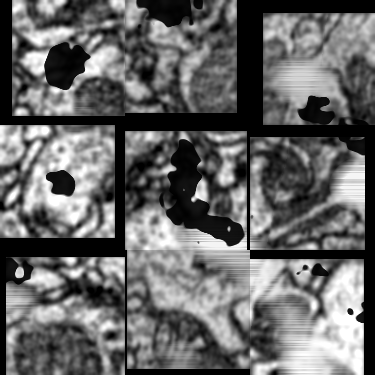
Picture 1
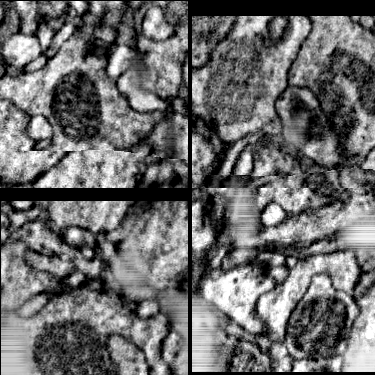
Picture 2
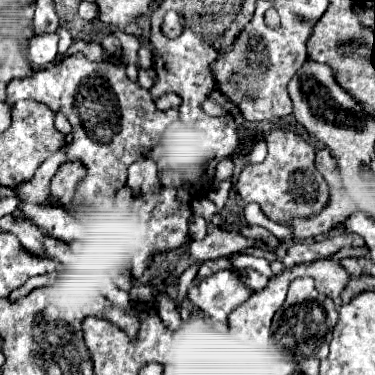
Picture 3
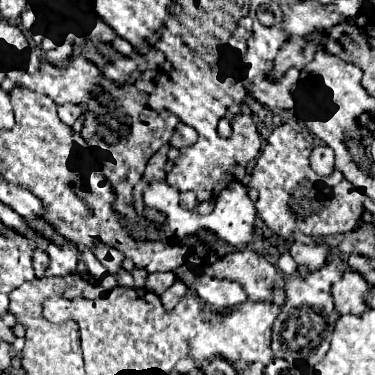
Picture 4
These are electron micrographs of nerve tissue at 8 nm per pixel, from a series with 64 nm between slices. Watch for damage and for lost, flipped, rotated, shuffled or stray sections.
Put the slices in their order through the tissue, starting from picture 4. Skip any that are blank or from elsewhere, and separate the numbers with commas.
4, 3, 2, 1

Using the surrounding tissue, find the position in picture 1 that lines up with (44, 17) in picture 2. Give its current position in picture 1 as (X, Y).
(68, 32)

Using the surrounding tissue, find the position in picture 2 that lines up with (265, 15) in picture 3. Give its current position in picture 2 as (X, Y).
(252, 32)

